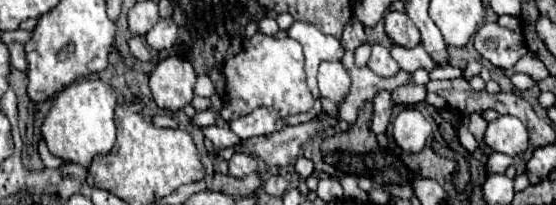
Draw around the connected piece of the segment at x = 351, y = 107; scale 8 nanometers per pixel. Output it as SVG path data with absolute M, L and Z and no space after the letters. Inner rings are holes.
M346 51L344 53L342 65L348 69L350 77L352 77L352 89L350 89L346 101L338 109L338 119L346 121L346 123L354 123L360 105L370 101L376 93L394 91L396 87L408 85L408 81L412 79L412 73L406 73L402 69L396 75L392 75L392 77L380 77L380 75L372 73L368 67L358 69L354 65L354 51Z

